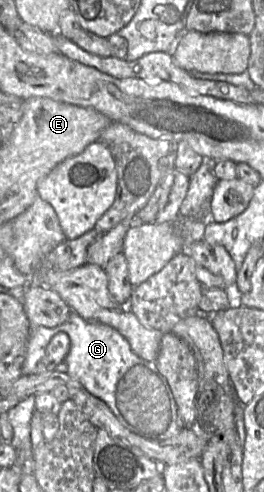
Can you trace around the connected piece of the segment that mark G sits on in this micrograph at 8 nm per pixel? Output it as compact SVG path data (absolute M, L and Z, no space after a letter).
M74 311L66 322L54 328L30 325L22 375L35 374L36 366L45 355L47 345L58 332L65 332L70 338L70 350L64 360L68 365L66 373L80 382L89 393L104 401L128 430L148 439L165 440L175 436L184 428L172 390L166 378L158 371L155 361L146 361L137 356L131 350L126 338L116 329L98 322L87 321Z

